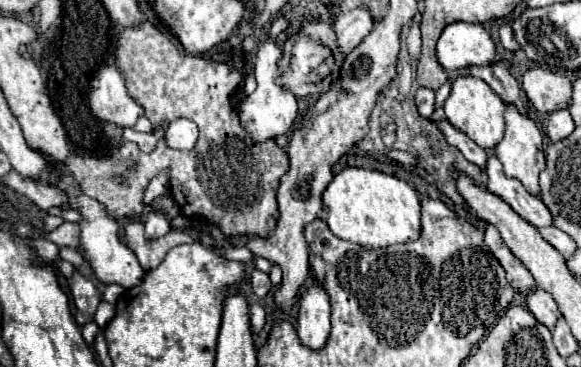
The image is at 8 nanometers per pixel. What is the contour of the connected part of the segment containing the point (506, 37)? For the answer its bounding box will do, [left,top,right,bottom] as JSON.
[500,20,520,52]

